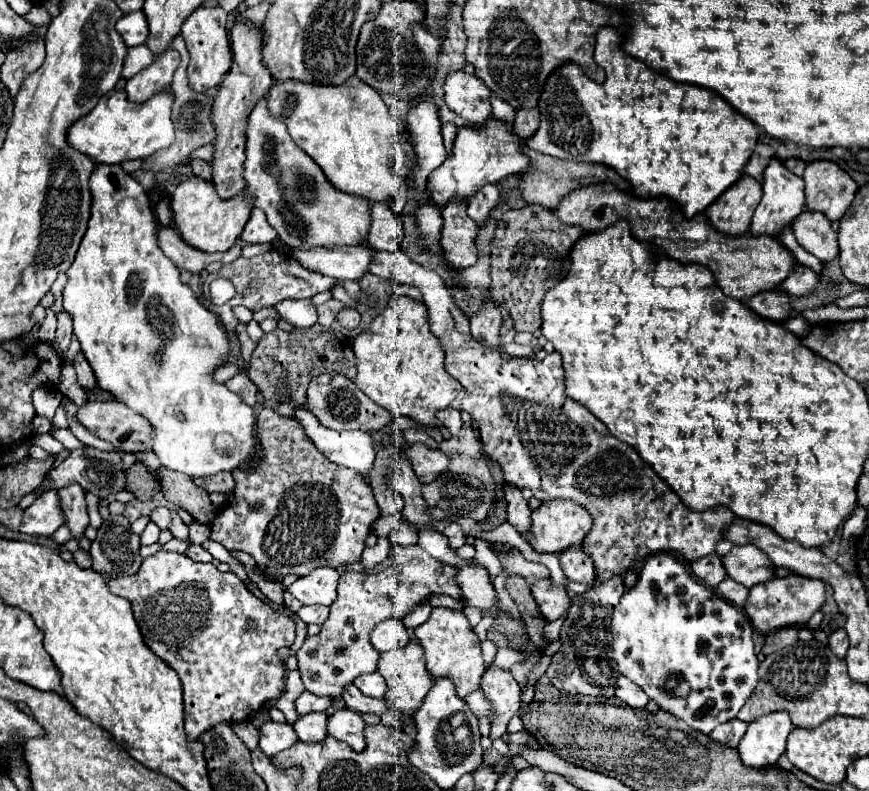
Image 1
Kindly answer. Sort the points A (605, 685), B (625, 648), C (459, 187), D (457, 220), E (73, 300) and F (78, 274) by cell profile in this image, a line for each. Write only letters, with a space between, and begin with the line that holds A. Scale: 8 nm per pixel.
A
B
C
D
E F

